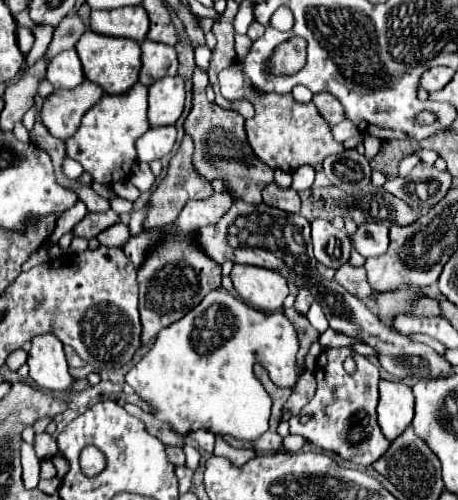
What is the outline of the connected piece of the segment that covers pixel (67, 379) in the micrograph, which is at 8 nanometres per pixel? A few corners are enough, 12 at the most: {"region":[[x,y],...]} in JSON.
{"region":[[54,335],[32,339],[30,377],[44,391],[68,393],[70,375]]}

